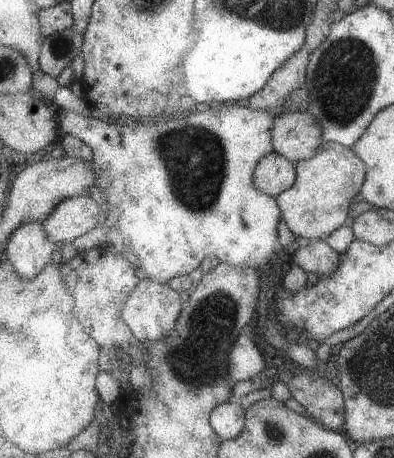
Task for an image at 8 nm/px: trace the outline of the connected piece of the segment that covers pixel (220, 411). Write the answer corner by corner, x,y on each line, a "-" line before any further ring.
234,401
224,403
213,412
212,426
224,440
238,438
246,426
246,410

